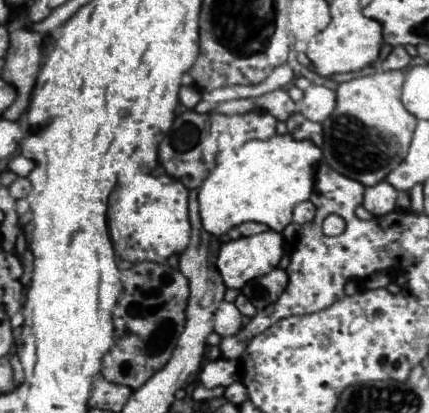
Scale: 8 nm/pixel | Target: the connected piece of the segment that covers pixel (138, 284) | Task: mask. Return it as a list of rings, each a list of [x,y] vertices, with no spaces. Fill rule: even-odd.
[[[143,261],[121,273],[123,291],[113,309],[115,345],[101,361],[101,375],[117,385],[139,389],[157,369],[161,369],[185,327],[185,307],[189,299],[187,277],[169,263]]]

